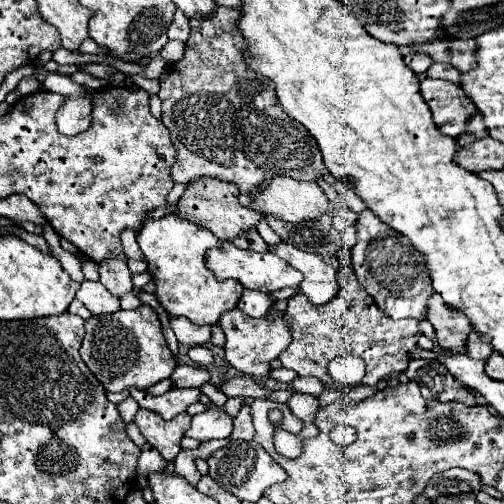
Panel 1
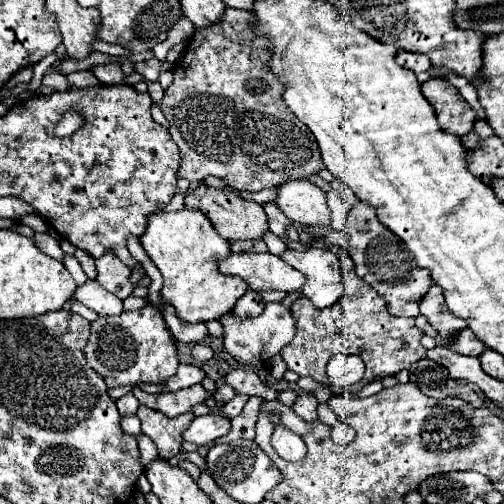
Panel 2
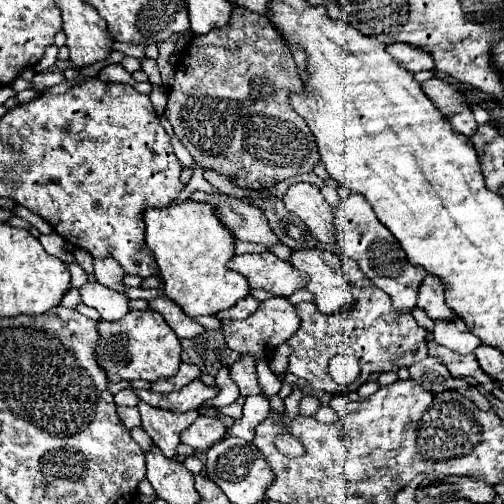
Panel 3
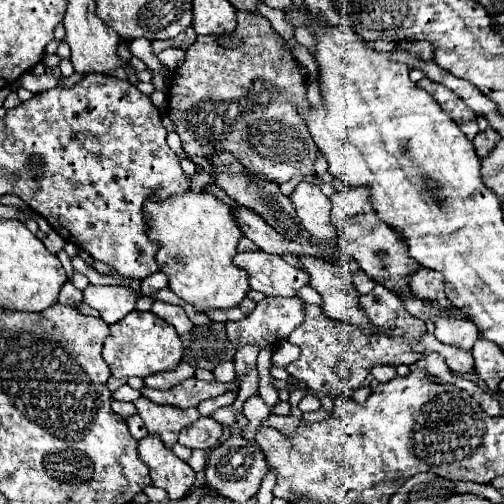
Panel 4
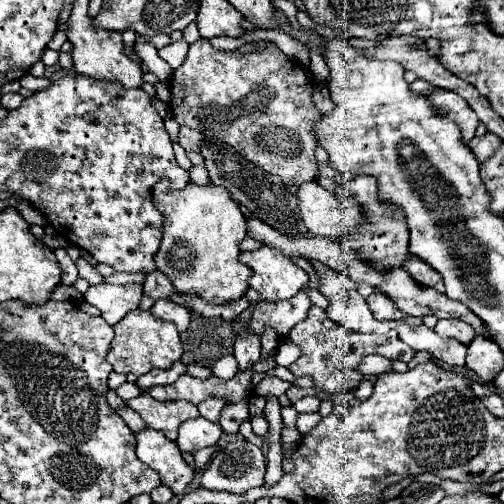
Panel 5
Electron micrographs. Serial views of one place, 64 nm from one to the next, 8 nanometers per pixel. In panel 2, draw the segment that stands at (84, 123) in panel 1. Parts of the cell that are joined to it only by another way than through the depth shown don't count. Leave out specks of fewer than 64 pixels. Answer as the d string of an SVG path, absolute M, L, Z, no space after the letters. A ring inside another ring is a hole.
M52 70L50 74L44 74L42 84L44 84L44 86L50 86L50 88L54 88L54 90L58 90L58 92L66 92L66 90L70 88L66 76L60 74L60 72L56 72L56 70ZM66 112L56 126L56 136L72 136L72 132L76 132L82 124L84 116L80 112Z

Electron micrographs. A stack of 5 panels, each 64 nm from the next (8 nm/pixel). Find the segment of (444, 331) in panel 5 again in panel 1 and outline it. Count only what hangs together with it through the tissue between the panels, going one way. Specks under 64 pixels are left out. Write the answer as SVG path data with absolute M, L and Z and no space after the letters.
M472 330L472 336L468 338L468 356L470 358L476 358L476 360L484 360L488 362L490 354L492 354L492 344L490 344L490 338L488 336L482 336L480 332L474 332Z

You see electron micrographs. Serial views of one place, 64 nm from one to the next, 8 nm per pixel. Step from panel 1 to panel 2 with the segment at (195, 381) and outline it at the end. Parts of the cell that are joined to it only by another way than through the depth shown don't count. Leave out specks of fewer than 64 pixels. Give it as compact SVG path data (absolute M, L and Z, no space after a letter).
M180 364L178 372L166 382L166 390L180 390L180 388L188 388L194 384L200 384L206 378L206 374L192 366L192 364Z

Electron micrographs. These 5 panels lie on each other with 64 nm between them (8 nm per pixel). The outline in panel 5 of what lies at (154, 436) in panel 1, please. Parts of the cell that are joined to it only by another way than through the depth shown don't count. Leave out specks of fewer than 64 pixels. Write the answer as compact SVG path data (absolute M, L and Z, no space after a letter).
M140 394L126 402L132 410L136 410L148 428L164 432L168 440L176 440L178 426L190 418L198 416L198 408L188 402L158 402L148 394Z

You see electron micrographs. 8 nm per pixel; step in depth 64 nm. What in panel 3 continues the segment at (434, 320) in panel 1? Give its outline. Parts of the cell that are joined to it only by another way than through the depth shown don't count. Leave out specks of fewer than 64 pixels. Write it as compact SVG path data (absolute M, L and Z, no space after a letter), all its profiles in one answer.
M426 276L424 286L420 286L418 308L422 308L432 320L442 320L442 322L458 320L458 316L444 302L444 286L440 278L434 276Z

